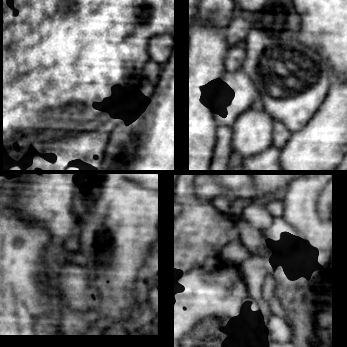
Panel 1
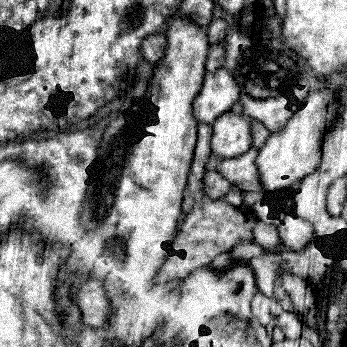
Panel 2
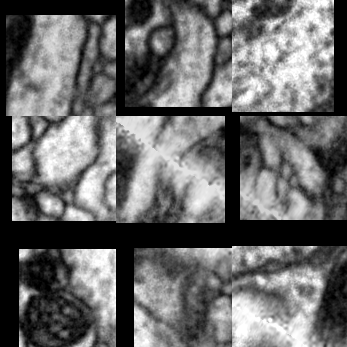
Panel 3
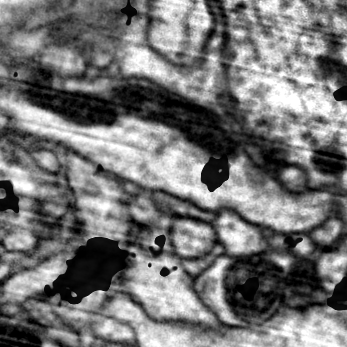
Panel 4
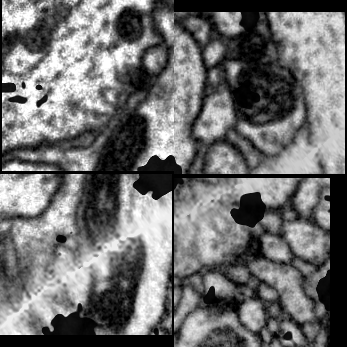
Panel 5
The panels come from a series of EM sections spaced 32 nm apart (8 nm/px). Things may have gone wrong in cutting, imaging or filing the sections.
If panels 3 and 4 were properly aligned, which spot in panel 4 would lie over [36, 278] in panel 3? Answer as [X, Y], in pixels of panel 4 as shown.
[299, 275]

